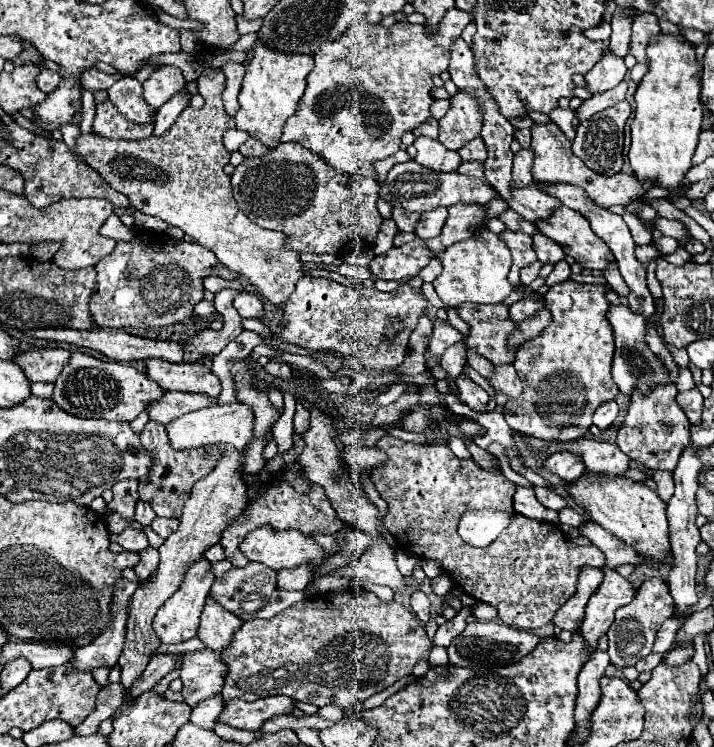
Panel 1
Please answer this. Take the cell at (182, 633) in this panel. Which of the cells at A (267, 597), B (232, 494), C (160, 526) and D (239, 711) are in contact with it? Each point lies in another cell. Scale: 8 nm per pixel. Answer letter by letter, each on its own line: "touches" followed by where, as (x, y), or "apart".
A: touches (212, 586)
B: touches (168, 598)
C: apart
D: apart

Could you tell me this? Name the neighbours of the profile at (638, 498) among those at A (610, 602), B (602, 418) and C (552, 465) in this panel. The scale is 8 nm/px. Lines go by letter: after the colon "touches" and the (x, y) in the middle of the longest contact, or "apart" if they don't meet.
A: apart
B: apart
C: touches (578, 478)

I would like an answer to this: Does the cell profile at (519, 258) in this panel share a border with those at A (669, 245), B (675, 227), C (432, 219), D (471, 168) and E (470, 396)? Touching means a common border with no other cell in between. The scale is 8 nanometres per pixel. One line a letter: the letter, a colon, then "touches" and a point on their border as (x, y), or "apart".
A: apart
B: apart
C: apart
D: apart
E: apart

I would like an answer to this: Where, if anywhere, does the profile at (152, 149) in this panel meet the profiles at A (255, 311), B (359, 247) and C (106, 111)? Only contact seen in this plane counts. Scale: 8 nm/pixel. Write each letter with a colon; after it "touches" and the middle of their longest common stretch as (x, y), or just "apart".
A: touches (258, 296)
B: touches (259, 225)
C: touches (119, 138)

